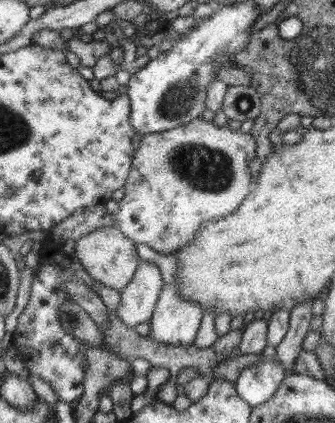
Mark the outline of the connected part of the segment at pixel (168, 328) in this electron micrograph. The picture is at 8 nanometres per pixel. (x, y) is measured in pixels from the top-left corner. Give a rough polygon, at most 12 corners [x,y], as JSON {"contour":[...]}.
{"contour":[[135,244],[159,267],[164,287],[148,321],[149,337],[193,344],[204,316],[179,294],[177,257]]}

